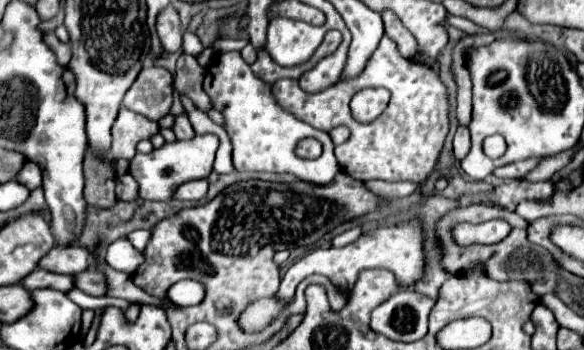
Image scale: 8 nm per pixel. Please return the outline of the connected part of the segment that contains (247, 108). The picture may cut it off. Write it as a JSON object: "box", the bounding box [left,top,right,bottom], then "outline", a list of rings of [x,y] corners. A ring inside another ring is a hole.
{"box":[203,51,341,185],"outline":[[[239,51],[217,53],[207,67],[203,89],[211,97],[215,109],[225,117],[225,129],[233,143],[233,165],[237,171],[267,171],[267,173],[293,173],[301,181],[325,185],[341,169],[333,155],[333,141],[325,131],[317,131],[283,110],[275,100],[271,85],[251,75],[249,63]],[[313,137],[323,145],[323,155],[317,159],[303,159],[295,153],[301,139]]]}

